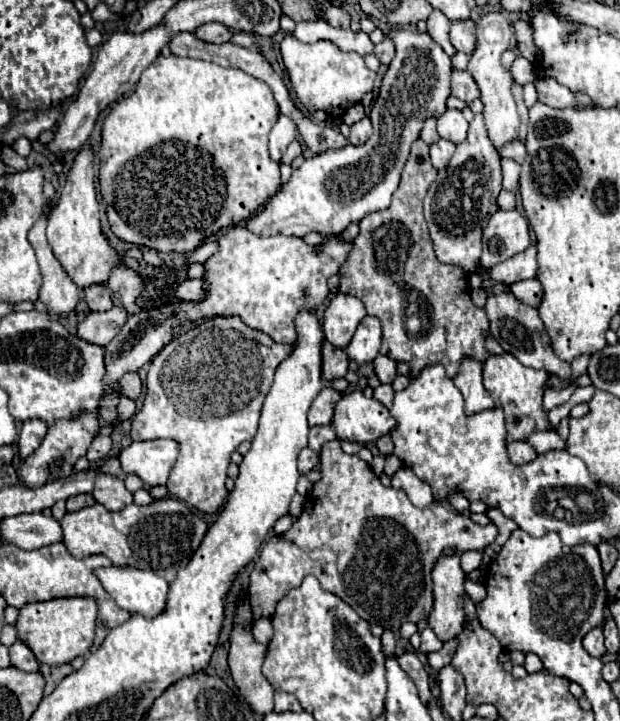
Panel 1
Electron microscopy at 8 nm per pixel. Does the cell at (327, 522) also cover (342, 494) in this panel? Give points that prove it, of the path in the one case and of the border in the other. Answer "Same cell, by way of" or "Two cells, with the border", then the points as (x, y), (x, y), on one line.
Same cell, by way of (338, 514)

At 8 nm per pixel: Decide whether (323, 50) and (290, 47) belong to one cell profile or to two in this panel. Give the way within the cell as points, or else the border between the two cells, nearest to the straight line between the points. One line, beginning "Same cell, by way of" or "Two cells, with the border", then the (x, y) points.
Same cell, by way of (306, 53)

